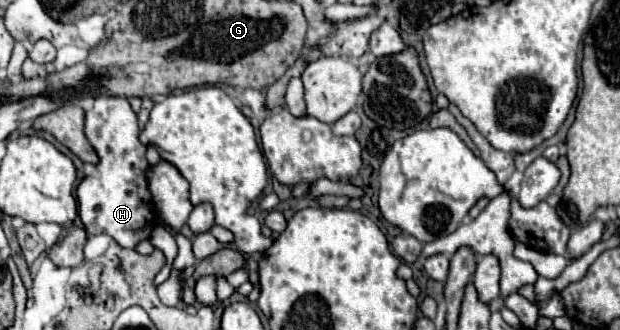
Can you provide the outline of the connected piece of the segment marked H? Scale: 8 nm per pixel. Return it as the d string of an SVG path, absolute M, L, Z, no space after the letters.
M96 96L92 108L86 112L84 134L98 154L96 170L100 176L86 176L76 188L78 216L90 234L108 234L122 248L136 248L138 242L148 240L158 216L148 190L148 162L146 146L140 144L140 128L134 110L122 96Z

